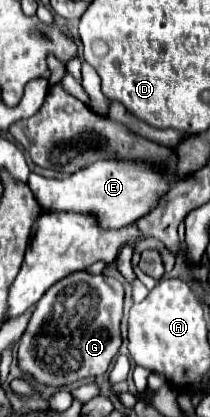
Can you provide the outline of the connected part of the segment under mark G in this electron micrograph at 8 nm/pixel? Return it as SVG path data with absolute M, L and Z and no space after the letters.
M70 274L70 278L62 278L44 294L30 318L20 340L20 368L26 370L34 382L46 386L64 386L104 374L122 346L122 310L122 284L114 282L114 286L110 286L104 276L92 274Z

